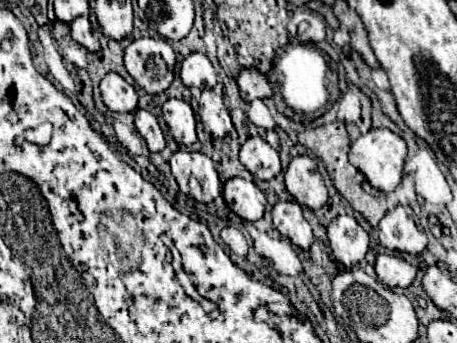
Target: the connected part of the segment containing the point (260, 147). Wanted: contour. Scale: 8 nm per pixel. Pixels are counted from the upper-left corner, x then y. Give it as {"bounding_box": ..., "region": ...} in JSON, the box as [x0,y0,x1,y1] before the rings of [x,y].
{"bounding_box":[239,136,281,180],"region":[[[251,136],[241,146],[239,160],[259,180],[271,180],[281,172],[279,152],[273,150],[261,136]]]}

